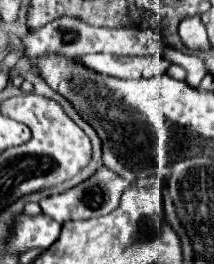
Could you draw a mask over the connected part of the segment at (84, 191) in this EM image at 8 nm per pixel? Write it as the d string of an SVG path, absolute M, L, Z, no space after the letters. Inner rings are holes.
M102 166L100 170L96 170L88 180L80 182L78 186L56 194L56 196L46 196L40 200L42 212L46 212L48 216L52 216L54 220L58 220L60 224L68 222L68 220L86 220L86 218L96 218L96 216L104 216L110 214L118 202L122 192L128 188L128 182L124 178L120 178L118 174L114 174L110 168Z

